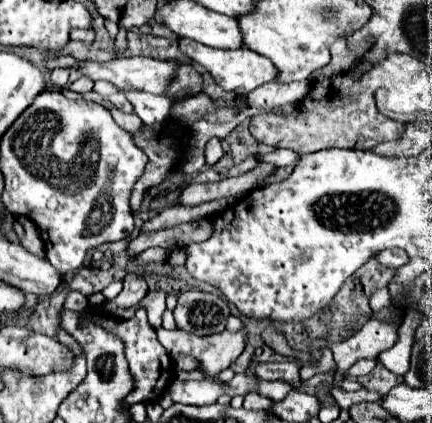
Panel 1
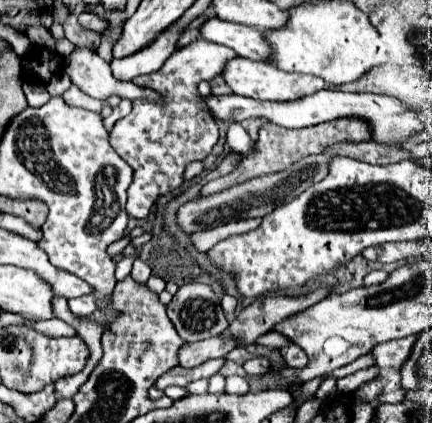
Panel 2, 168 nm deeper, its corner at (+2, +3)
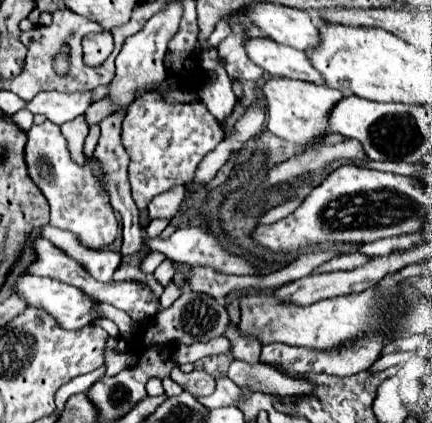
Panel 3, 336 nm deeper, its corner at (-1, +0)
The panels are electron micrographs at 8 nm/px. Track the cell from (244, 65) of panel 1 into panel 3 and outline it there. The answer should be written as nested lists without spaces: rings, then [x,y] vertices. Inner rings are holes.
[[[267,78],[261,86],[261,94],[265,100],[265,108],[269,114],[267,130],[275,136],[281,136],[297,146],[309,144],[309,140],[315,140],[317,136],[327,134],[327,112],[333,108],[335,102],[343,98],[339,90],[333,90],[329,86],[321,84],[309,84],[301,80],[287,80],[287,78]]]

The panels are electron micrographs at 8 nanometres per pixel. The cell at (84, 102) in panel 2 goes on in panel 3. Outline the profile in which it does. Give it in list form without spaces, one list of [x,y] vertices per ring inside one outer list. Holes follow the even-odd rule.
[[[77,116],[65,124],[61,124],[61,132],[69,142],[69,150],[75,160],[83,160],[83,144],[89,132],[89,126],[85,124],[85,116]]]

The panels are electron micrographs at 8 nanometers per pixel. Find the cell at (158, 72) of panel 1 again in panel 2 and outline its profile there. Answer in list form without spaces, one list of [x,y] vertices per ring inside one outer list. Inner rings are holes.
[[[200,39],[178,49],[178,53],[174,53],[174,57],[170,57],[170,61],[166,61],[158,73],[134,79],[138,87],[154,89],[158,95],[162,95],[162,101],[135,100],[130,115],[120,119],[110,133],[110,143],[114,145],[116,153],[128,161],[134,171],[126,203],[130,217],[148,217],[150,207],[160,195],[166,195],[182,185],[186,165],[192,161],[202,161],[210,155],[218,141],[218,125],[198,93],[198,83],[222,75],[226,63],[234,57],[238,55],[232,49]]]

